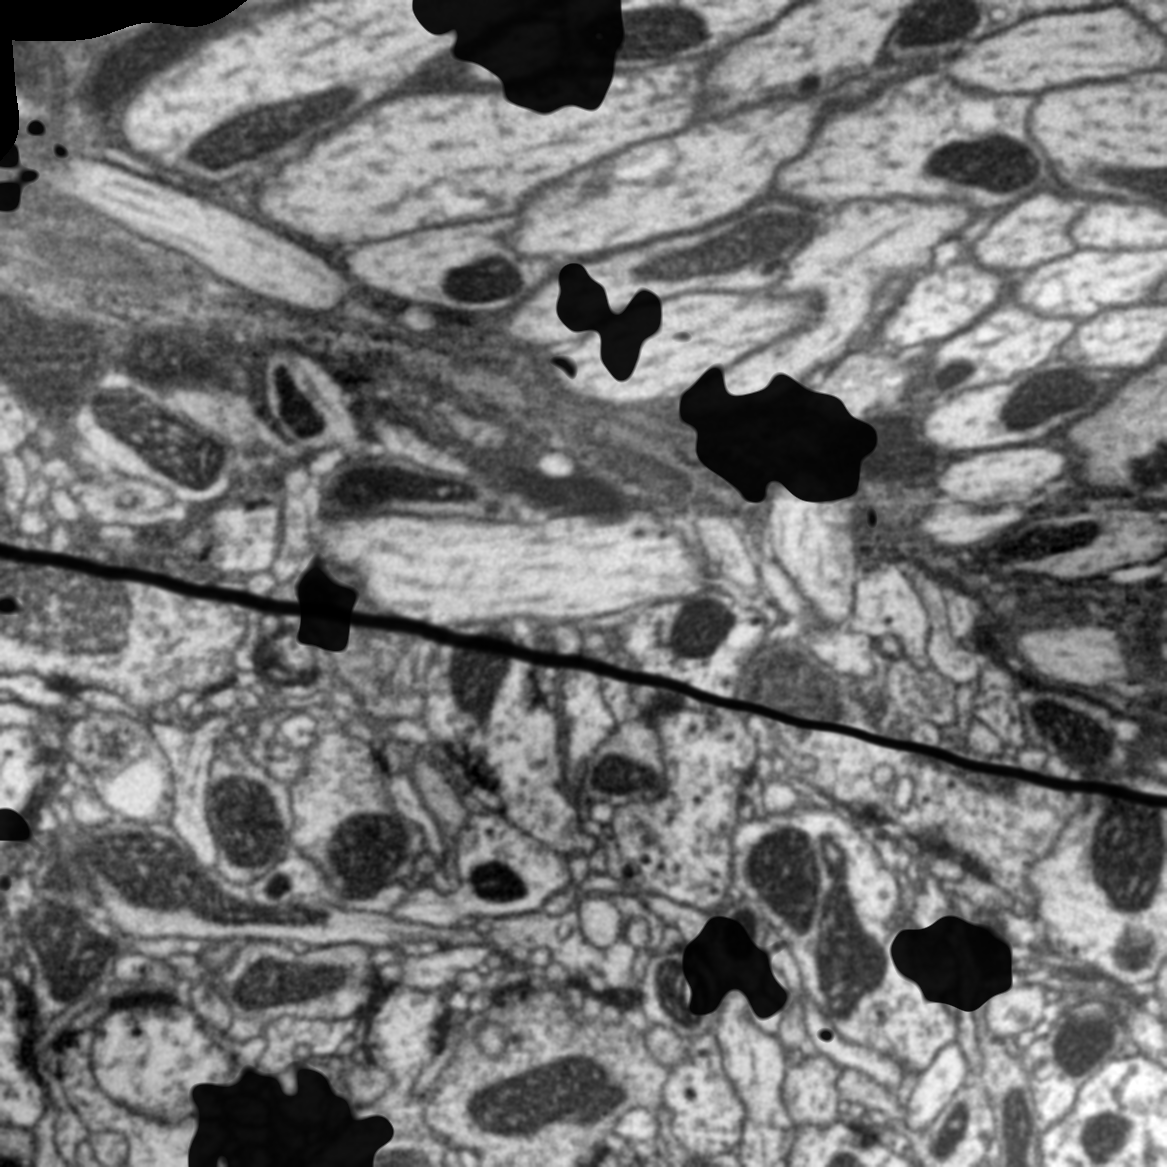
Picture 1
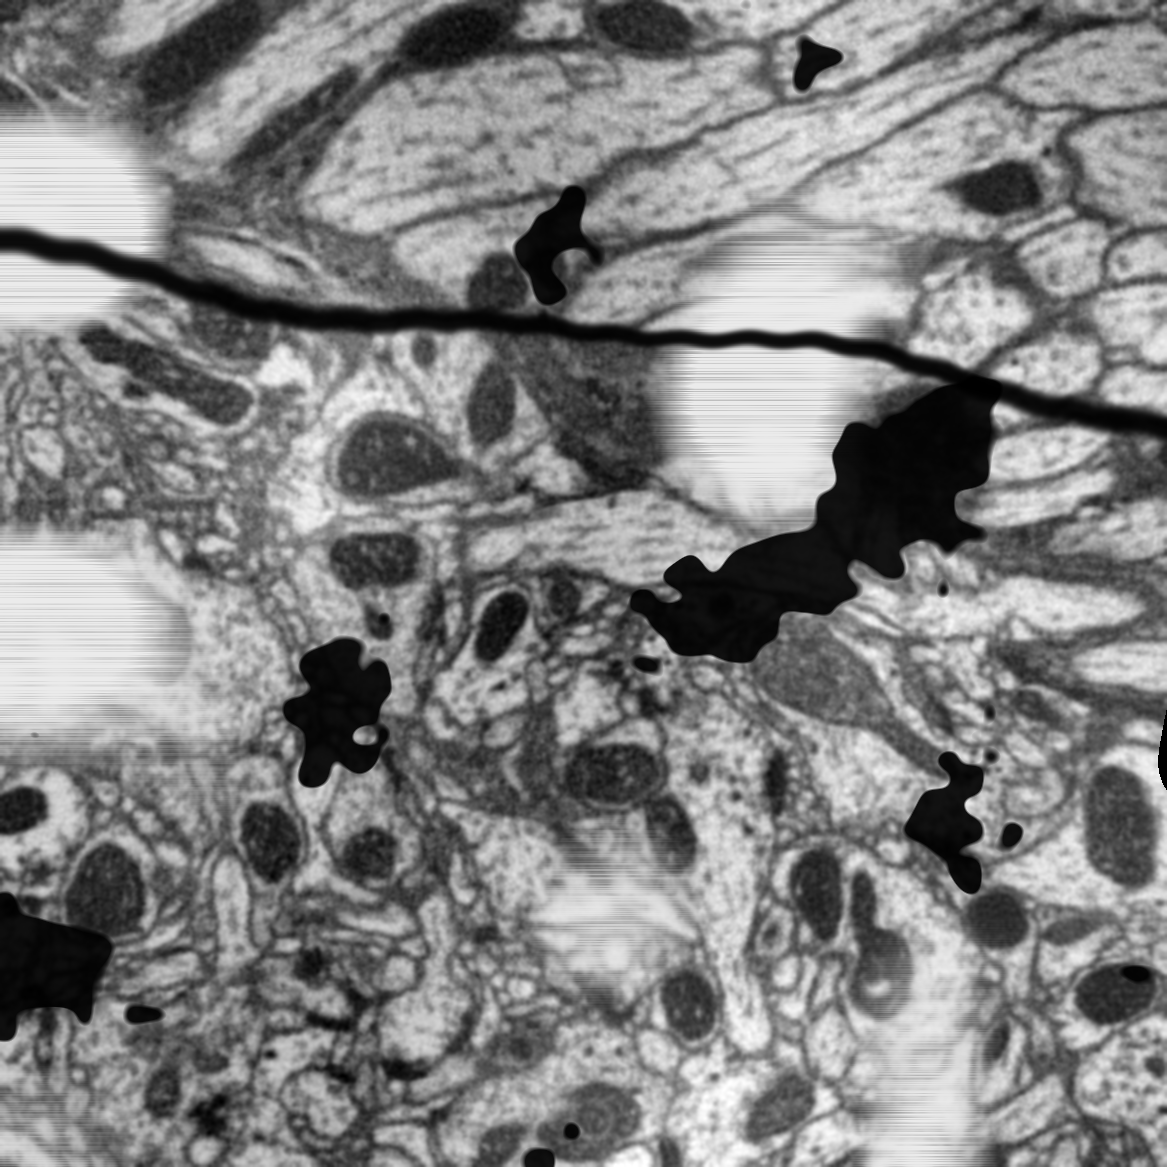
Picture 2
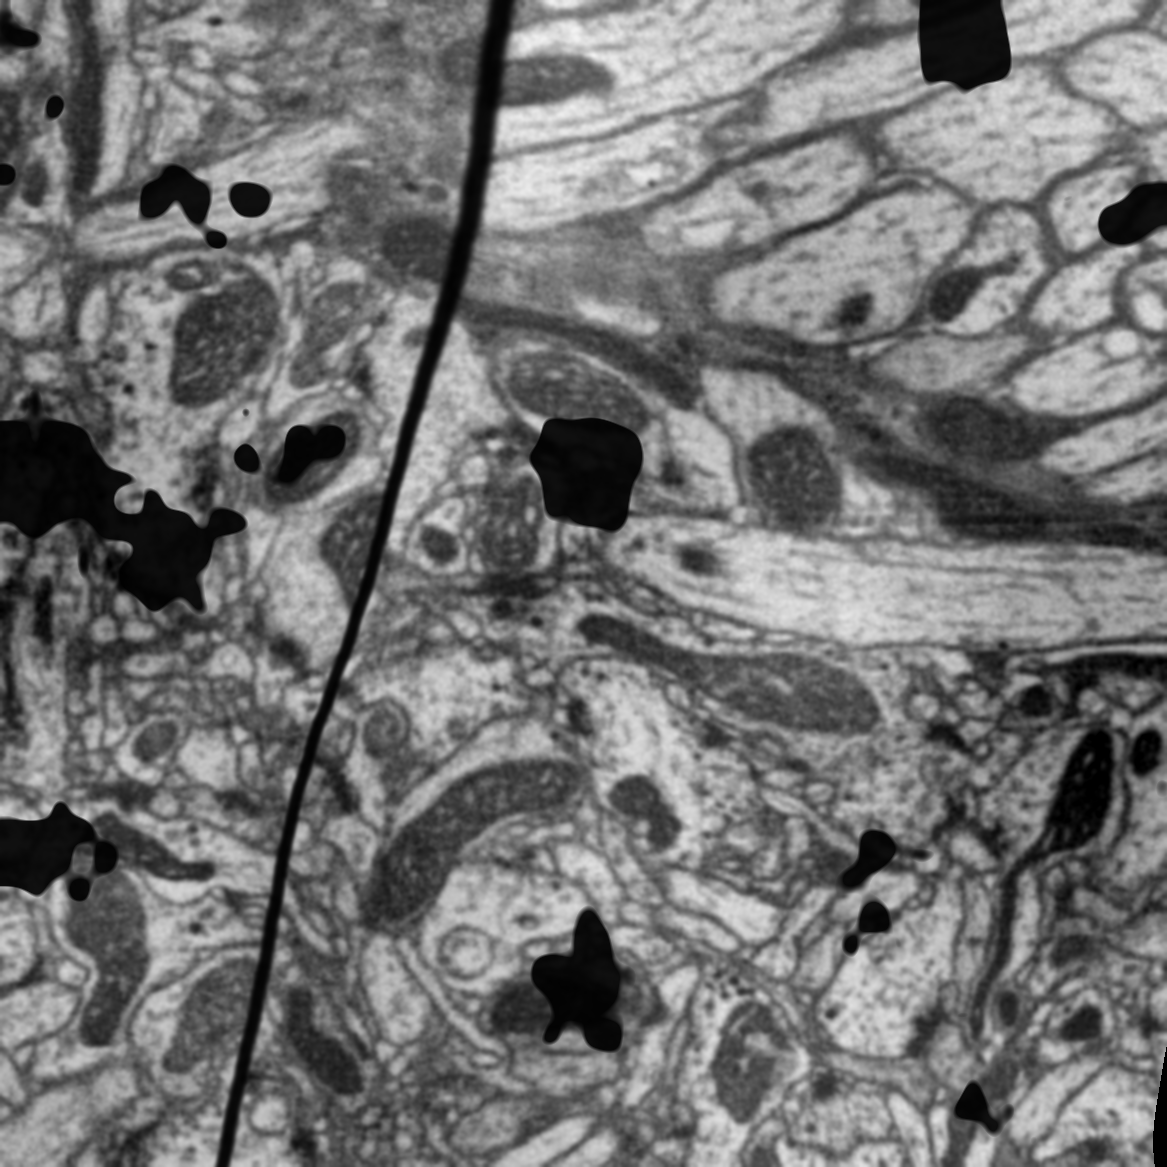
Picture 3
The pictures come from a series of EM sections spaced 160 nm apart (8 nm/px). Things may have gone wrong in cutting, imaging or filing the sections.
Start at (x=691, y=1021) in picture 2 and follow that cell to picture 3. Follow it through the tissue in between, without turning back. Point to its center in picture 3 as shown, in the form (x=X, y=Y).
(x=647, y=945)

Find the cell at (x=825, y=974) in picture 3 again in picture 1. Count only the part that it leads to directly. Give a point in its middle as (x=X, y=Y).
(x=810, y=1094)

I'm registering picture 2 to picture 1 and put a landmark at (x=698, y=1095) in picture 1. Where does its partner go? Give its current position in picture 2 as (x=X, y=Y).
(x=711, y=1119)

